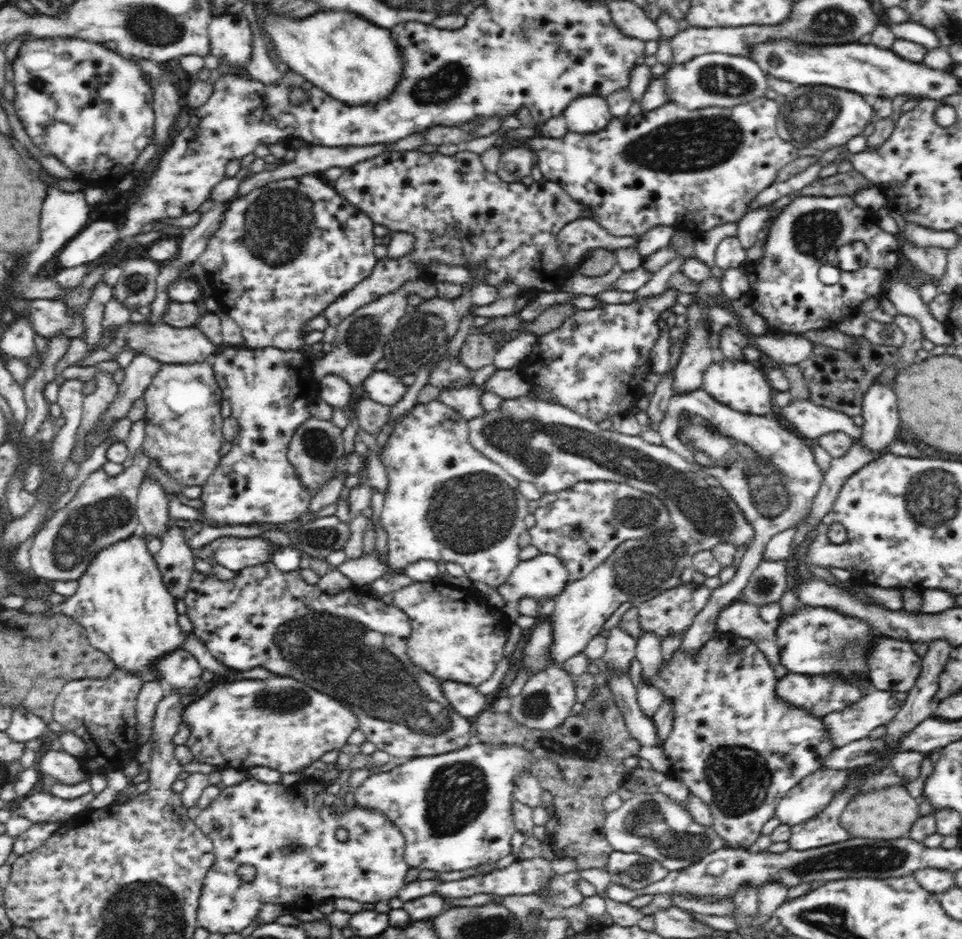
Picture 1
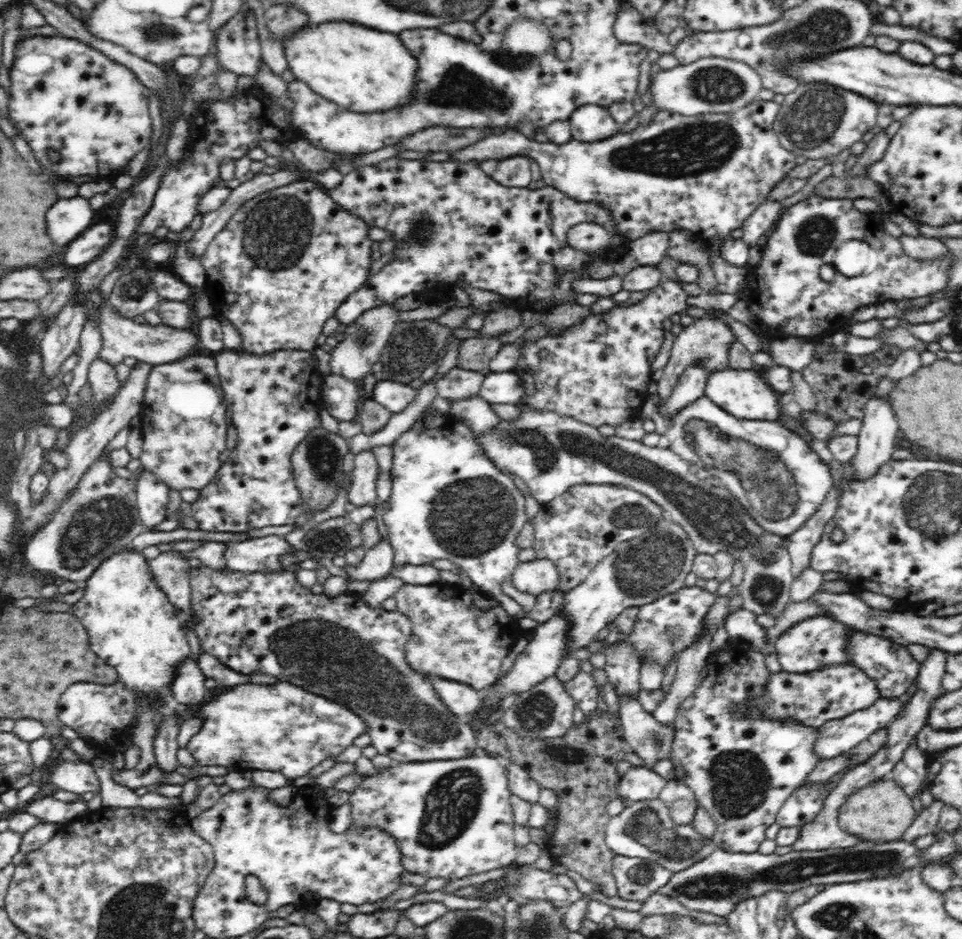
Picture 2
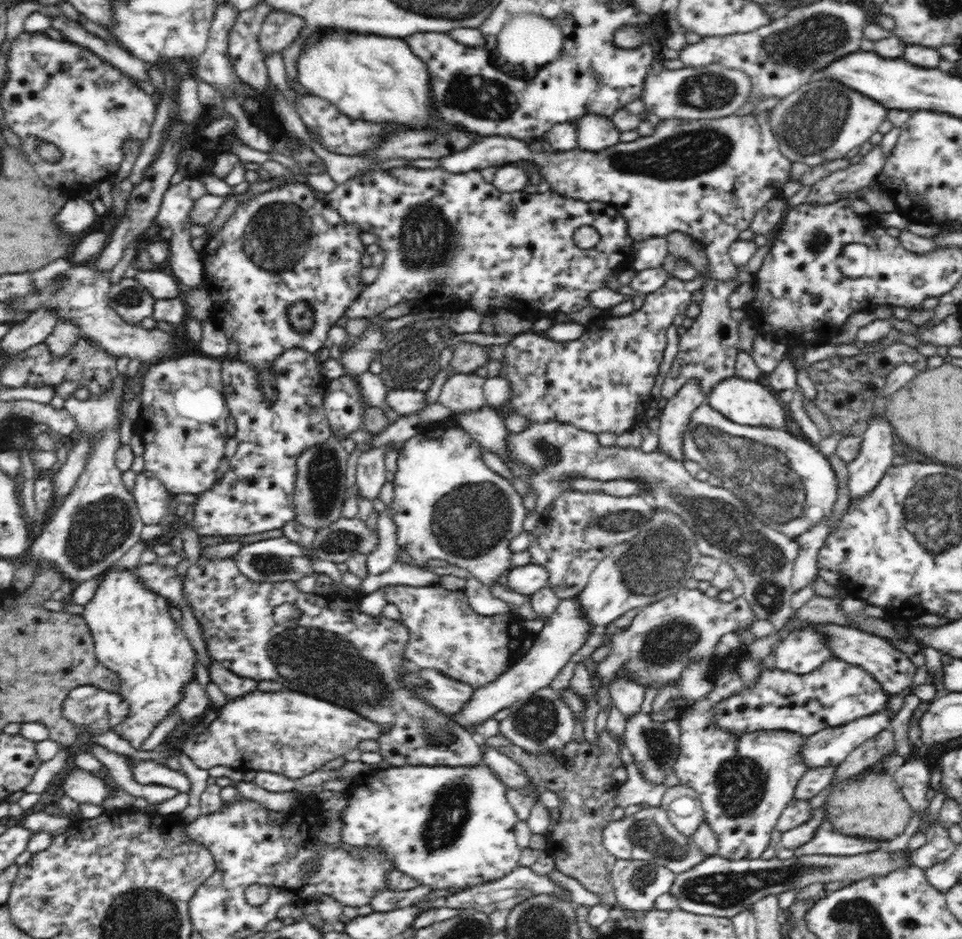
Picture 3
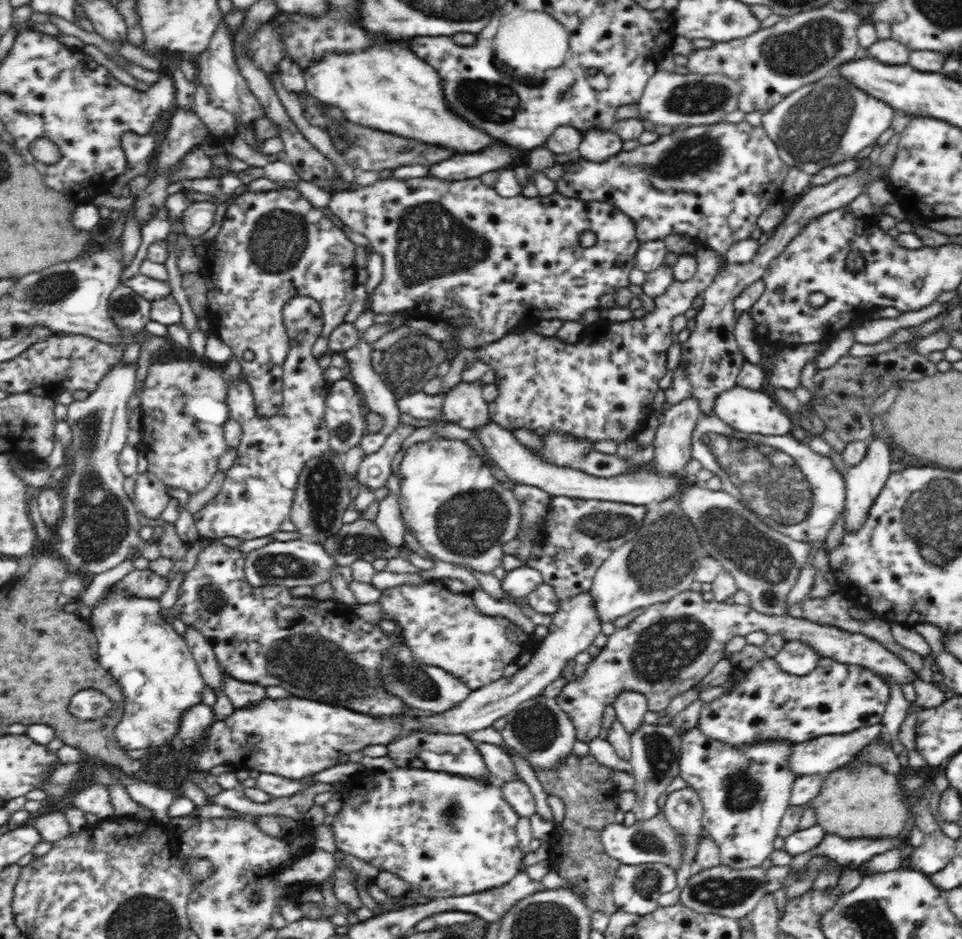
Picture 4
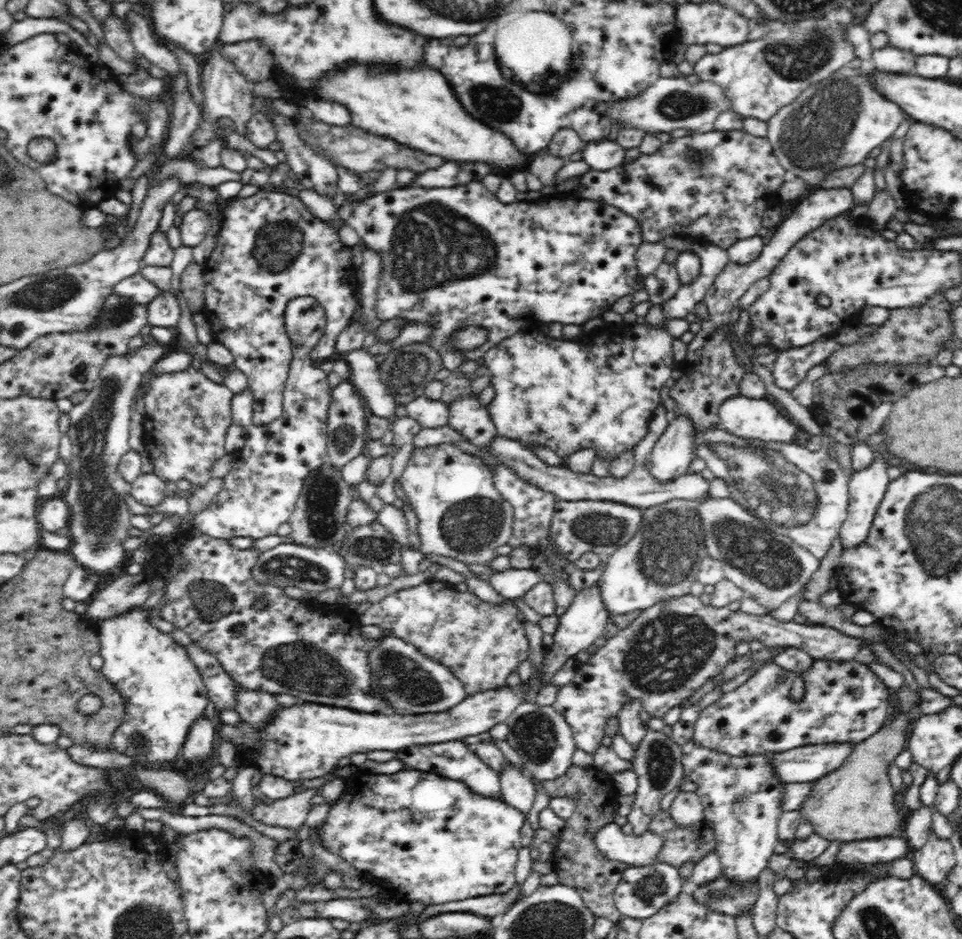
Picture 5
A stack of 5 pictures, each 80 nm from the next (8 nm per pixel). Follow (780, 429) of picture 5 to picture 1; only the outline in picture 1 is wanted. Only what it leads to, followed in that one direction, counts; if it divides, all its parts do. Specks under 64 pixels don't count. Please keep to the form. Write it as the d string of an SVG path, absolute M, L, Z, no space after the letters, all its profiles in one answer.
M728 360L714 362L706 369L702 388L724 405L736 412L756 416L777 416L777 408L773 400L772 387L768 379L764 377L762 370L756 368L748 361Z

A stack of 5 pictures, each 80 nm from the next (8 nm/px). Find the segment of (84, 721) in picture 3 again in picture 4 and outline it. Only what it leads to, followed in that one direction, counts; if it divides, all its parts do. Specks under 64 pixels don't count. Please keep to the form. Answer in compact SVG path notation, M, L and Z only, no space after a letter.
M93 688L78 690L68 704L69 714L82 720L106 718L112 709L109 697Z

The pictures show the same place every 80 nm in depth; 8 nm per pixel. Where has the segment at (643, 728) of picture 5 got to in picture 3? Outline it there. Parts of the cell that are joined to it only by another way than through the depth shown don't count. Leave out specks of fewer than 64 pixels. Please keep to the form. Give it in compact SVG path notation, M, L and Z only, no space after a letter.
M625 668L618 672L617 678L608 685L608 688L614 706L622 712L625 718L630 718L632 714L636 714L640 710L646 688L636 681L632 681Z

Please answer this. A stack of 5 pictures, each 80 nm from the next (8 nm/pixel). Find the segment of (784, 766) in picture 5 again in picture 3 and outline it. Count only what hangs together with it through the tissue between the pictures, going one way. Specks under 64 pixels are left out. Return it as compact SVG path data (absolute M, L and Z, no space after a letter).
M884 708L880 712L874 712L870 716L862 716L862 718L856 718L844 726L834 726L832 728L824 728L820 732L816 732L812 736L809 736L804 744L801 746L800 754L805 760L807 768L826 768L826 766L836 766L844 762L844 759L852 750L856 750L857 746L860 746L863 742L866 742L868 738L874 738L876 734L882 732L882 730L889 728L889 710Z

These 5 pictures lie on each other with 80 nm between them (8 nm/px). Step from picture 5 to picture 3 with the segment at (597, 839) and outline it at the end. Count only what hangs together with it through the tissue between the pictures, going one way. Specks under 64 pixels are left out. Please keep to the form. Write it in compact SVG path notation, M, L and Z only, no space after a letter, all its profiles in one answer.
M660 808L639 810L635 814L619 820L612 820L603 828L603 843L606 850L617 859L657 861L669 868L676 875L700 864L706 856L695 845L693 836L684 836L668 822L666 811Z

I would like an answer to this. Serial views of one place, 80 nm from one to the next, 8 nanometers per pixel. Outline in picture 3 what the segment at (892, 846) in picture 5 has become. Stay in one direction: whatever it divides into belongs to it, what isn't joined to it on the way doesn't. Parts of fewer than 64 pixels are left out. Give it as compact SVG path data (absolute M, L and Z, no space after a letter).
M825 805L823 806L824 818L820 828L816 830L814 838L794 850L797 856L802 854L829 854L830 856L856 856L864 852L874 852L878 848L876 840L865 838L854 838L840 834L833 824L827 820Z

